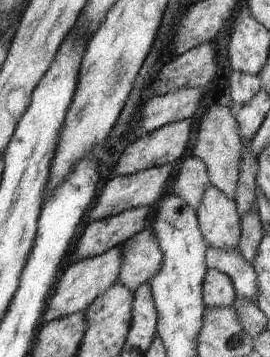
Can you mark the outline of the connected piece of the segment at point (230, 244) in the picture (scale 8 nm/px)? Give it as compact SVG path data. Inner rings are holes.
M205 188L195 209L200 231L211 247L237 249L241 234L241 216L236 204L218 188Z

